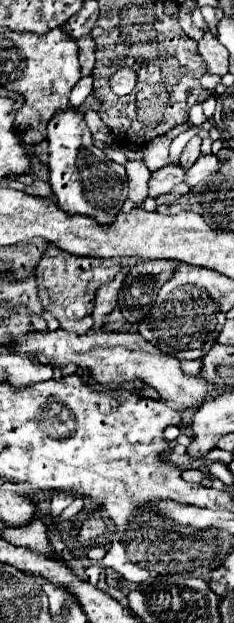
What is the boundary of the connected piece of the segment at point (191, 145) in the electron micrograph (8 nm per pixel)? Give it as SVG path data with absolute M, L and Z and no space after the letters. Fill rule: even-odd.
M195 135L187 145L185 145L185 149L183 149L183 153L181 153L181 167L183 169L189 169L199 157L201 157L201 137L199 135Z

